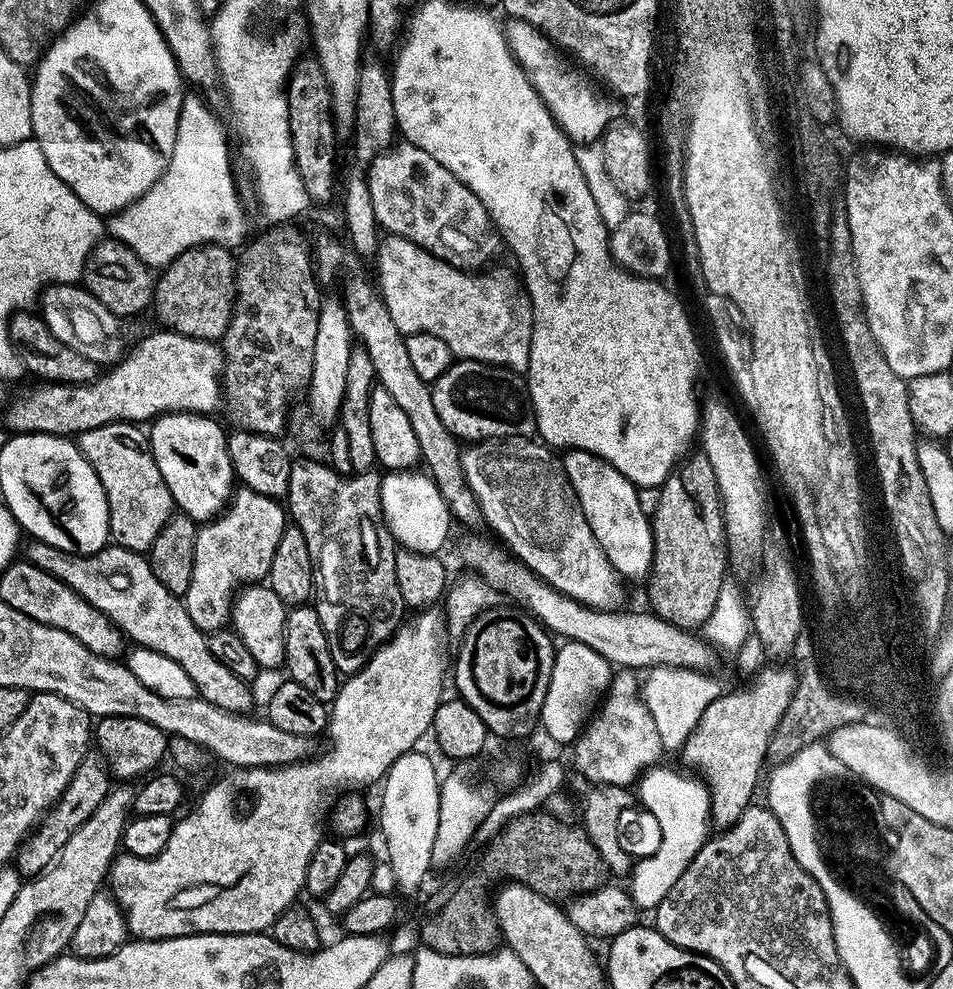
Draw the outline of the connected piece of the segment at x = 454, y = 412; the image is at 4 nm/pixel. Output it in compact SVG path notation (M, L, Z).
M457 359L446 374L431 381L430 387L434 410L438 410L442 426L461 441L501 440L507 436L532 438L537 435L536 412L532 408L525 377L508 368Z

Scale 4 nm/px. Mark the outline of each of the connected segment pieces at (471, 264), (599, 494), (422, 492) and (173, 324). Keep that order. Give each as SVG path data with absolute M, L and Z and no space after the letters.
M407 142L397 143L395 146L374 158L368 165L366 179L370 190L370 202L374 206L374 218L387 235L401 236L414 242L419 248L424 248L431 256L437 256L455 268L465 270L480 270L491 265L492 260L502 252L502 237L492 223L486 206L438 158L430 158L426 150Z
M568 450L563 453L564 469L580 499L586 522L602 546L606 558L621 577L643 581L652 570L652 522L638 506L637 487L613 464L589 452Z
M392 470L380 482L380 515L404 550L427 556L439 553L448 540L454 517L448 511L438 486L424 470Z
M199 244L197 248L186 250L181 256L174 258L174 262L170 262L168 267L159 273L156 280L154 312L156 308L161 322L164 323L161 325L190 338L213 342L223 341L226 330L232 321L232 310L236 306L237 267L237 257L220 244Z

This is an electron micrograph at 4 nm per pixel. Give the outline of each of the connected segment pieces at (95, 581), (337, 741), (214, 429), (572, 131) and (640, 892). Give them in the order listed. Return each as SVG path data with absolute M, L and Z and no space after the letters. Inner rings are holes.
M29 539L27 543L23 556L27 563L58 578L63 584L70 586L70 590L86 598L86 602L106 614L106 618L133 645L149 648L170 658L170 662L178 662L178 666L186 670L190 682L194 682L196 696L236 716L252 712L249 681L226 670L226 666L222 666L222 662L218 662L214 654L210 654L207 635L198 626L194 626L194 622L190 622L190 614L183 599L166 590L166 586L162 586L162 582L154 578L154 570L147 555L125 548L105 546L89 556L78 556L58 550L41 540Z
M420 610L415 613L416 616L413 620L405 619L401 623L400 627L396 629L396 633L392 635L391 638L385 643L381 644L379 648L373 651L371 658L365 662L364 667L360 668L359 671L349 675L340 685L340 689L336 691L336 696L330 705L329 718L328 718L328 727L326 729L326 736L332 740L333 748L328 752L320 755L319 753L315 758L307 758L301 760L299 763L294 764L281 764L279 767L245 767L243 770L236 770L232 773L232 780L220 780L217 784L212 784L204 793L200 796L200 801L192 808L192 813L189 816L184 816L181 820L177 819L172 826L172 833L170 838L166 842L166 846L158 854L154 854L150 858L142 858L141 856L130 856L127 854L117 855L116 859L112 861L112 866L110 869L110 884L112 880L112 888L110 887L111 895L116 897L116 903L120 905L126 919L128 922L128 931L133 937L142 939L142 940L165 940L166 938L174 938L175 936L193 936L199 932L217 932L218 934L246 934L247 932L263 932L267 933L271 929L272 923L280 917L281 914L285 912L287 908L291 908L293 904L297 903L301 899L302 893L304 892L304 879L306 878L306 866L310 862L310 854L314 854L314 846L318 846L318 842L322 838L322 832L320 832L320 815L324 812L324 802L327 800L332 789L338 786L348 786L350 784L372 784L375 782L383 781L388 767L396 759L398 759L404 752L411 752L417 747L416 744L420 739L425 735L429 735L430 729L432 727L432 722L434 714L438 710L440 701L445 695L444 692L444 648L440 645L440 639L445 639L446 636L446 621L439 611L432 612L436 610ZM236 792L245 792L246 795L252 796L252 805L249 806L248 812L236 812Z
M166 412L151 421L150 447L154 462L158 462L158 470L166 482L172 495L173 505L183 515L189 516L197 522L207 522L218 516L229 503L233 495L234 473L232 458L228 453L228 436L220 429L220 424L208 414L194 412Z
M513 18L507 22L509 24L506 24L506 35L512 54L528 75L528 81L532 83L534 90L550 110L550 114L555 118L556 125L573 142L599 141L604 133L621 119L620 108L615 104L617 101L607 91L601 90L591 75L581 71L533 24Z
M653 766L641 775L639 803L653 812L661 826L662 840L658 852L644 859L637 859L631 865L632 888L630 895L637 909L654 910L666 898L670 886L682 878L686 866L698 854L704 841L709 839L710 817L712 814L712 797L708 785L695 775L683 776L672 768Z

